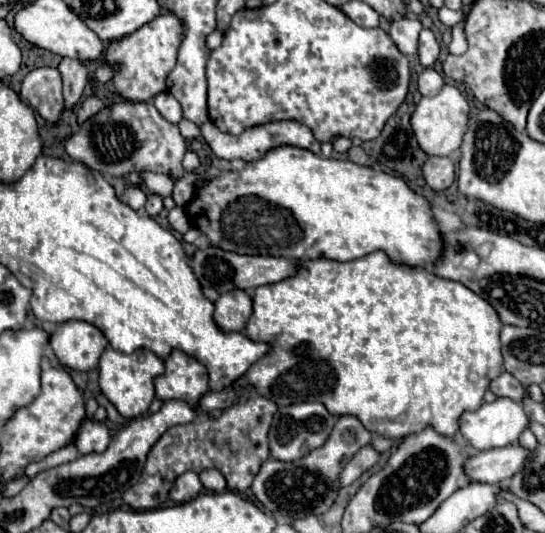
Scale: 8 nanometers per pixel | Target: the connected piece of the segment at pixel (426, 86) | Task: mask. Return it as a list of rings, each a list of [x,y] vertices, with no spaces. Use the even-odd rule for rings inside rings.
[[[425,69],[419,75],[419,91],[421,95],[437,95],[443,87],[443,77],[435,69]]]

